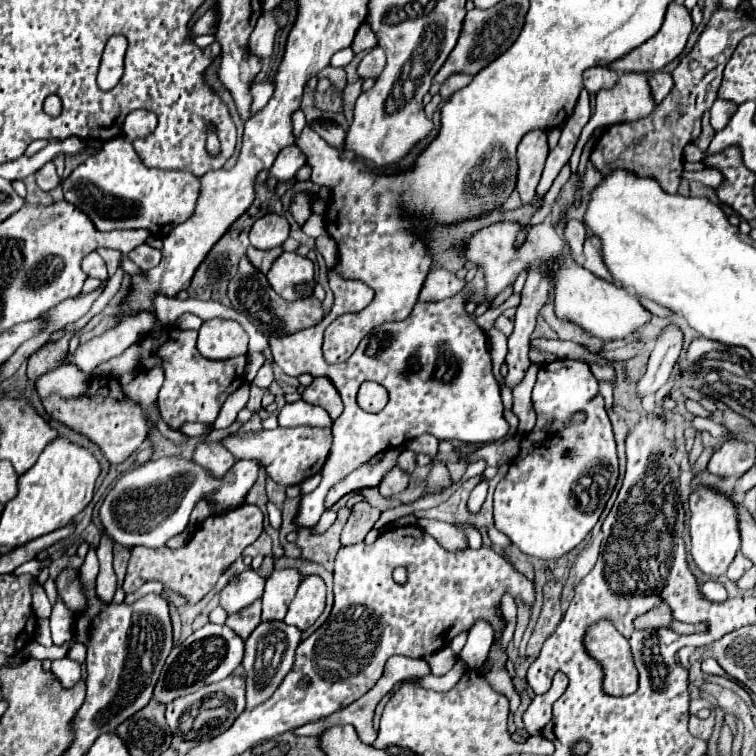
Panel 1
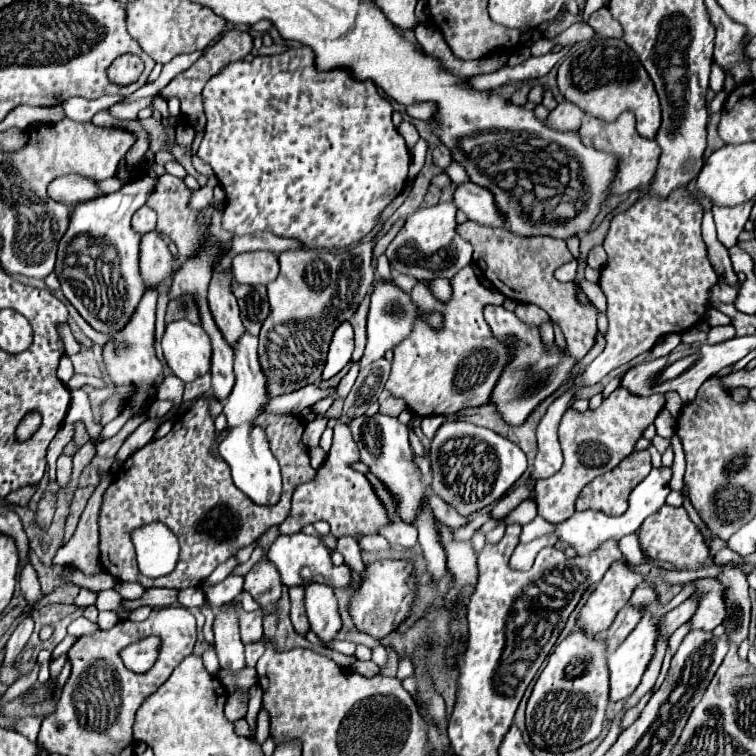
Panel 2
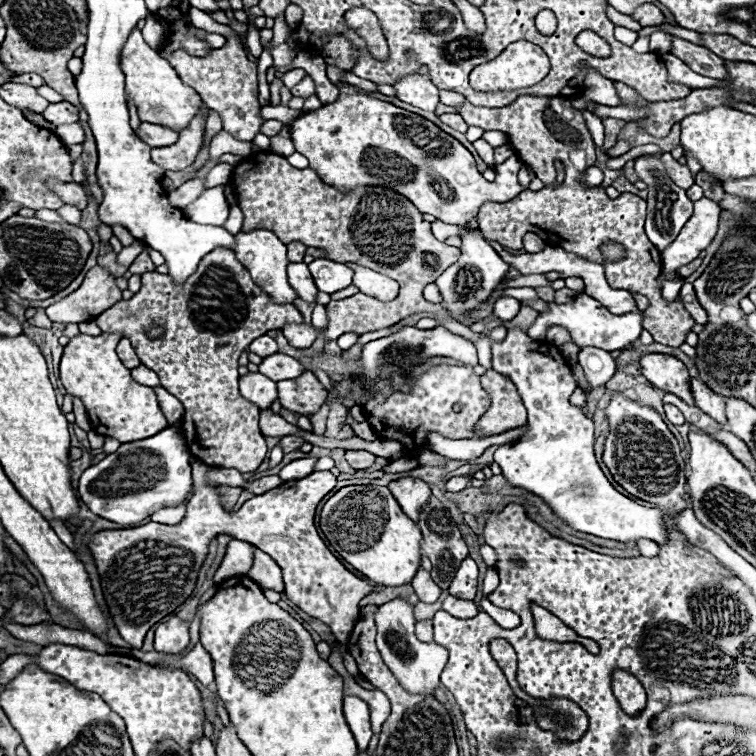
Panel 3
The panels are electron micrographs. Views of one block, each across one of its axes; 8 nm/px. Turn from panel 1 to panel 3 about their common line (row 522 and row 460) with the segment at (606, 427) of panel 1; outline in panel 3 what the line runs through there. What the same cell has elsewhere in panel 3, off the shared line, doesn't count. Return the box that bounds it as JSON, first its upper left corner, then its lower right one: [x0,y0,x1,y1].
[492,328,666,544]

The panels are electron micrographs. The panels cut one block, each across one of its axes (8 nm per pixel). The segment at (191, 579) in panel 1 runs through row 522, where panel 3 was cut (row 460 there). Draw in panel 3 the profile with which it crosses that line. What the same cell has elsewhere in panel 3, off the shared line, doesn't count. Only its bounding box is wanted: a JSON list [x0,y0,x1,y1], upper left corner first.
[94,248,302,474]

